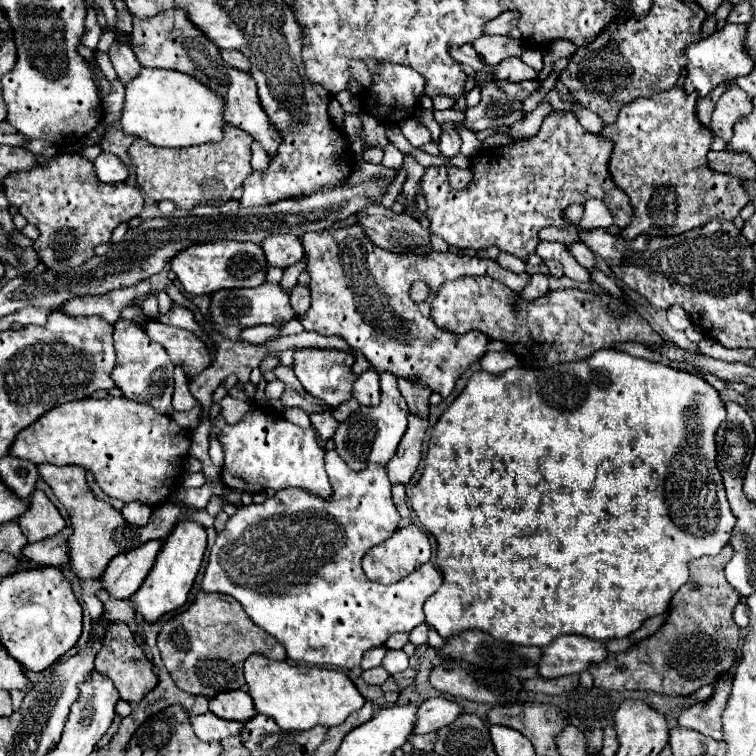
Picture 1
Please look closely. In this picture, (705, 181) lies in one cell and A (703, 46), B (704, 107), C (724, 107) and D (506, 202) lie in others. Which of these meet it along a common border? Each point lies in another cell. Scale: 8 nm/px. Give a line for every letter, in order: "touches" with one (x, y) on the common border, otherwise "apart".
A: touches (686, 85)
B: touches (698, 116)
C: touches (712, 131)
D: touches (614, 180)

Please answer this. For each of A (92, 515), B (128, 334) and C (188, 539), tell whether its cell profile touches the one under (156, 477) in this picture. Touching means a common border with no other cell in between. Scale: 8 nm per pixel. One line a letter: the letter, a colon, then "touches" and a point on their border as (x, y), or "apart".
A: touches (63, 465)
B: touches (146, 403)
C: apart

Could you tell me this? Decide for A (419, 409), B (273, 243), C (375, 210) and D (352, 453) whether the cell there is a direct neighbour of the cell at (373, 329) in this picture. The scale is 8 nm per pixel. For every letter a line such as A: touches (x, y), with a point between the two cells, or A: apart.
A: touches (417, 382)
B: touches (302, 246)
C: touches (374, 242)
D: touches (390, 373)

